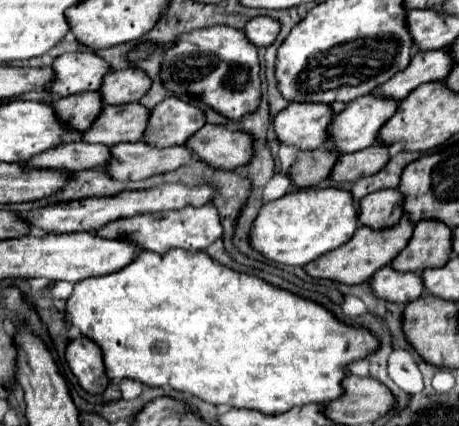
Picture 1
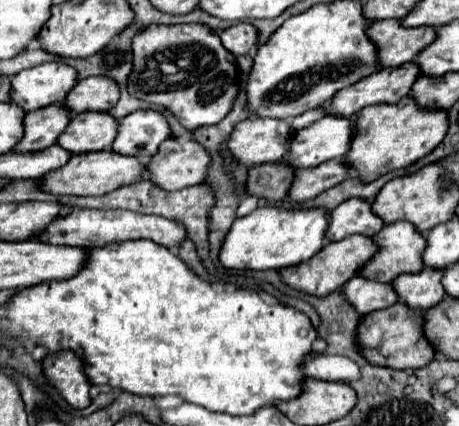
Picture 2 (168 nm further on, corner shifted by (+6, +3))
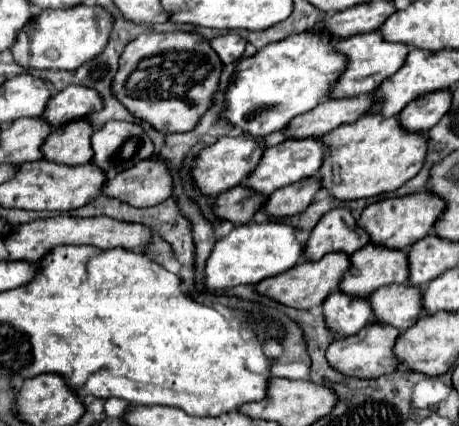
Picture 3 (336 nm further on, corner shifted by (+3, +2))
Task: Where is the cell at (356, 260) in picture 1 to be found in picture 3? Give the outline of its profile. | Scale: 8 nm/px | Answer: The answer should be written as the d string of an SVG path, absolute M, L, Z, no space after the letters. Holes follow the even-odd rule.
M329 252L321 260L307 260L303 264L299 262L291 270L259 282L257 284L257 292L265 294L269 298L275 298L275 300L279 300L285 306L293 306L293 308L315 308L315 306L321 306L325 302L325 298L339 288L341 278L349 270L351 270L351 262L349 262L349 256L347 254L343 254L343 252Z

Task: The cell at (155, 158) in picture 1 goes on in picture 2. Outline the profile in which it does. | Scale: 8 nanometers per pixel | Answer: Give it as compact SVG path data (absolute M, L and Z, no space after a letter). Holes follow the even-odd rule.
M94 151L94 153L82 153L72 155L68 165L62 165L60 169L46 173L40 177L40 189L50 195L78 195L78 197L96 197L104 195L112 189L118 189L122 185L130 185L138 181L146 173L144 163L140 163L136 157L124 157L112 151Z

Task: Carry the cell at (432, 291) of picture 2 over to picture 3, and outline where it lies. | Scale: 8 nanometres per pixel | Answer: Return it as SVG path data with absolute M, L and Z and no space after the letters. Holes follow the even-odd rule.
M391 284L369 296L377 322L391 324L401 332L413 326L421 314L421 290L411 284Z

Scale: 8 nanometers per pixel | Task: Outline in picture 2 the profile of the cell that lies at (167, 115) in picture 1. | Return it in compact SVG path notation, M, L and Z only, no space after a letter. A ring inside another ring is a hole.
M134 111L118 121L118 135L112 143L112 151L146 163L168 137L168 121L158 111Z

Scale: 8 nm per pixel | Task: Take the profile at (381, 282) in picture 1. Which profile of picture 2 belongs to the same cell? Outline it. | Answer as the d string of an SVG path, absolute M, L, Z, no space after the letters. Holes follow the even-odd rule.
M352 277L344 287L342 287L346 303L354 307L358 315L368 315L378 309L386 309L396 303L396 293L392 291L390 283L378 283L378 281L368 281L364 277Z

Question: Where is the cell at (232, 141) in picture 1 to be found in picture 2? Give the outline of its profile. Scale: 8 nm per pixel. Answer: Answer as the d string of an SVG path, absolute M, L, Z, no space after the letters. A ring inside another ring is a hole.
M170 137L146 163L146 177L164 191L178 191L202 183L208 165L210 157L202 145L192 139L186 143L176 143Z

